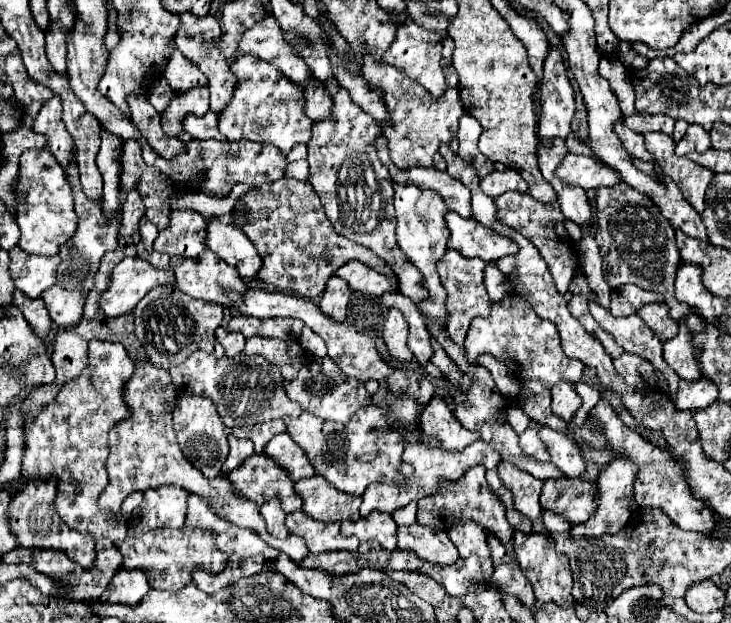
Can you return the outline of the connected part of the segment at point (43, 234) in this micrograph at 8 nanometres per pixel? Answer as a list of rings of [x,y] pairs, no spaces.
[[[31,149],[21,155],[15,217],[21,229],[19,247],[35,255],[59,253],[59,247],[77,231],[77,215],[73,211],[73,197],[65,169],[49,149]]]

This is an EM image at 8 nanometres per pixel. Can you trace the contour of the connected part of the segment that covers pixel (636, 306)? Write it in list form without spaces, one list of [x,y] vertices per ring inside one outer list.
[[[621,285],[613,289],[611,297],[611,313],[615,317],[627,317],[641,309],[641,305],[647,303],[663,303],[661,293],[649,293],[647,289],[641,289],[637,285]]]

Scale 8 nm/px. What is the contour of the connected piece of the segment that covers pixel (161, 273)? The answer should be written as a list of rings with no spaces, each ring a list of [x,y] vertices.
[[[125,257],[111,273],[111,285],[99,297],[99,307],[107,317],[121,317],[157,285],[173,285],[173,271],[157,269],[139,257]]]

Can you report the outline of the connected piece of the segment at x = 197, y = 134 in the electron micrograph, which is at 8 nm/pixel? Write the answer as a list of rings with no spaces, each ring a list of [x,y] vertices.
[[[207,111],[203,117],[189,115],[185,117],[183,125],[185,125],[185,133],[189,133],[195,139],[217,139],[217,141],[225,139],[217,127],[217,113],[213,111]]]

